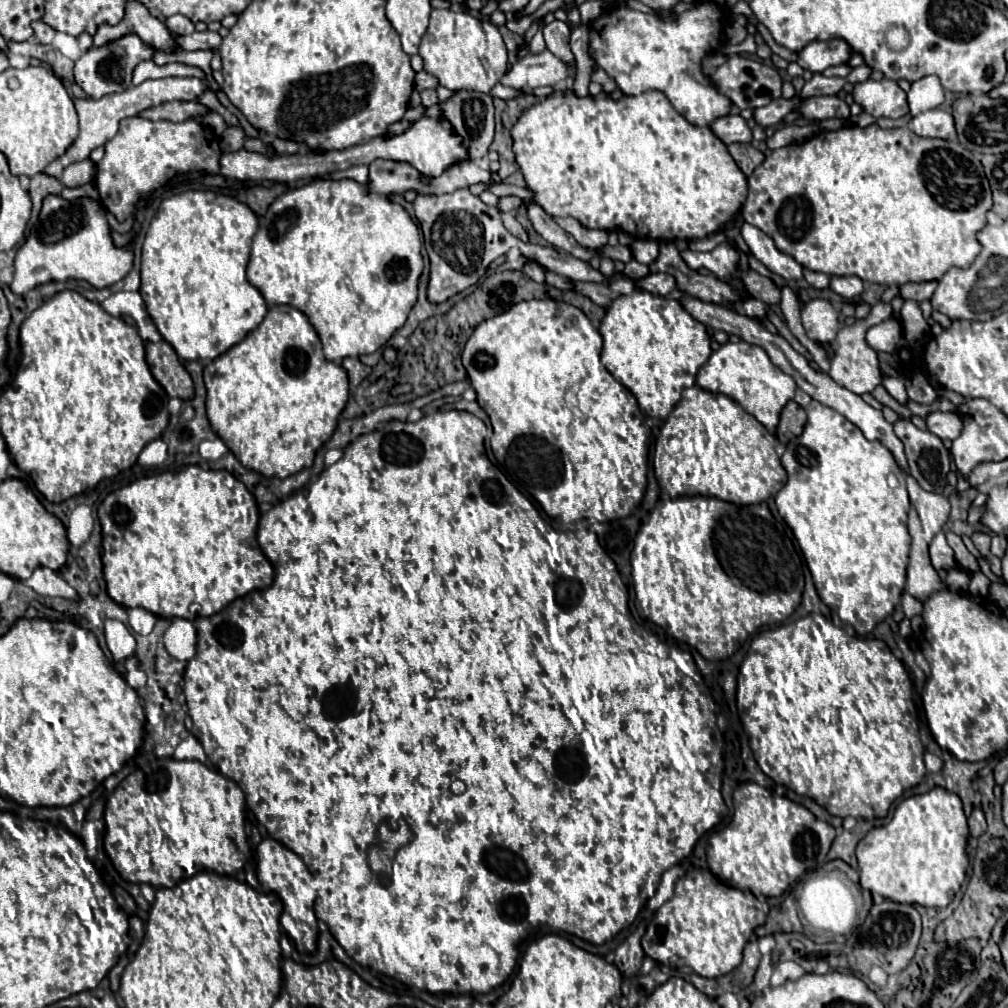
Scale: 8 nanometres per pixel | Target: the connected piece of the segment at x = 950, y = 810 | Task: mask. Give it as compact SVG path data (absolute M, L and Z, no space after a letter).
M932 788L926 794L902 800L888 824L872 828L858 844L860 884L872 894L890 900L948 906L960 890L968 868L968 822L958 794L946 788Z

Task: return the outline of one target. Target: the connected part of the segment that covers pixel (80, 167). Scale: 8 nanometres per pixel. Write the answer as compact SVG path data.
M90 158L80 160L80 162L74 162L74 164L70 164L70 166L62 172L62 182L64 182L68 188L86 184L86 182L94 180L94 170L96 170L96 164L94 164Z

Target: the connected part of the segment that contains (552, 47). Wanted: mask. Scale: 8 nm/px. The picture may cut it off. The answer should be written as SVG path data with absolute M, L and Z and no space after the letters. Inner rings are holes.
M554 20L552 24L546 24L544 26L544 40L546 40L546 48L558 56L566 66L574 66L576 60L574 60L574 54L570 50L570 30L564 22L558 22Z

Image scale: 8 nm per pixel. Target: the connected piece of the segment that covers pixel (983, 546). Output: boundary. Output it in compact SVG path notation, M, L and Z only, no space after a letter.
M978 532L978 534L972 536L972 542L974 542L974 546L980 550L980 554L982 554L984 558L990 556L990 536L988 536L988 534Z

